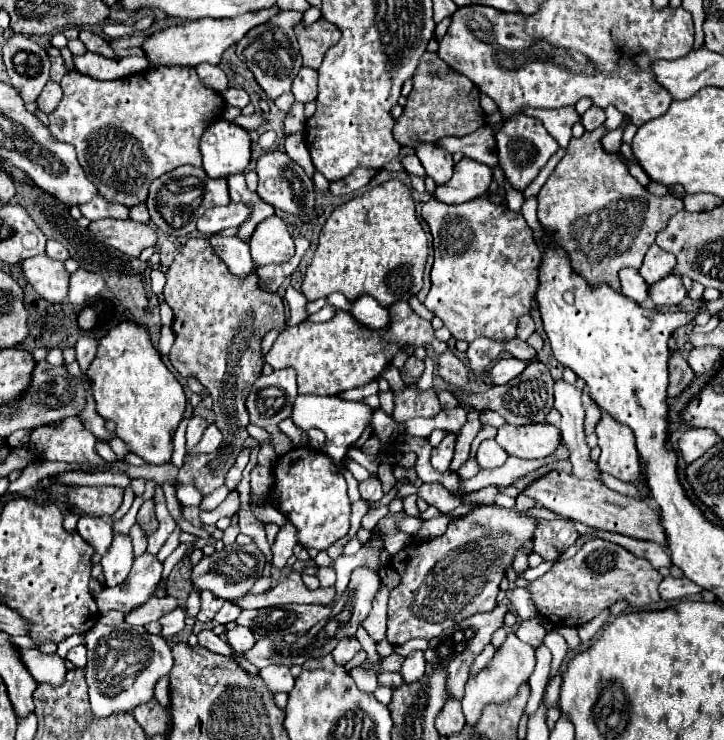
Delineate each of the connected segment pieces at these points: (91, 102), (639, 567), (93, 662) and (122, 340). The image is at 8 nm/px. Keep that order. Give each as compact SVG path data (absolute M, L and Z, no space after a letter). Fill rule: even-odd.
M153 67L113 81L99 81L71 71L61 79L63 99L49 115L49 131L55 139L69 143L77 149L77 159L85 169L87 179L97 187L99 195L109 203L133 207L147 201L151 181L179 165L201 167L199 139L211 123L223 119L223 97L205 87L193 67Z
M605 539L587 541L575 557L557 563L543 577L531 581L527 591L537 607L537 611L555 627L575 627L589 623L603 609L611 607L615 601L625 599L633 607L645 607L657 603L659 591L657 585L663 577L649 561L635 557L621 545L615 545Z
M97 623L85 633L87 647L87 667L85 677L89 685L91 711L97 717L107 717L111 713L133 711L137 705L147 703L155 695L155 685L161 677L171 673L173 653L163 639L163 635L151 635L145 627L131 627L127 623L109 627Z
M135 323L113 327L101 341L97 355L87 369L93 383L97 413L105 420L115 421L115 435L127 443L131 453L151 465L171 463L173 435L183 419L187 397L181 383L165 367L161 355L151 345L145 329Z

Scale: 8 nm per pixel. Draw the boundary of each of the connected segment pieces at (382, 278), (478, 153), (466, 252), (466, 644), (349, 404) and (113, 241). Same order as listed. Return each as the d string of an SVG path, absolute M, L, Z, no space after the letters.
M393 179L339 205L331 213L319 235L319 247L307 267L301 291L309 301L327 297L333 291L343 293L347 299L371 295L379 305L389 307L397 301L407 301L421 289L427 255L427 235L415 215L411 189Z
M481 127L479 131L465 135L465 137L447 137L437 141L439 147L445 151L453 153L463 153L469 159L475 159L479 163L485 163L489 167L497 165L497 147L495 147L495 137L489 127Z
M481 197L461 205L447 205L437 199L429 199L421 209L421 217L427 221L431 229L435 249L435 263L431 269L431 289L425 299L425 307L445 323L445 327L451 331L455 339L465 341L475 341L479 337L495 341L515 339L519 317L531 311L531 303L539 287L537 265L541 263L533 231L529 229L523 215L513 213L503 205L491 203L489 199Z
M499 603L491 613L479 613L479 615L473 615L471 619L463 619L463 623L455 623L447 631L443 631L443 635L429 641L429 649L425 651L425 657L435 669L441 669L447 673L447 697L449 699L463 697L463 689L469 677L469 667L473 665L475 657L483 651L483 647L491 641L491 635L495 633L495 629L503 627L505 613L507 613L507 605Z
M299 395L295 399L295 405L293 405L291 419L293 419L293 423L297 427L301 427L304 431L308 431L311 428L321 429L327 435L327 453L331 455L331 459L335 461L335 465L343 473L347 485L349 485L349 499L351 499L351 503L357 501L357 499L361 499L361 495L359 495L359 489L357 489L357 479L354 478L349 470L343 467L341 459L345 457L345 449L355 443L355 439L359 439L361 429L365 431L365 427L371 425L373 413L375 413L375 409L369 407L363 401L343 401L339 397Z
M131 219L93 221L89 225L89 231L103 243L131 257L139 257L143 249L153 247L157 243L157 235L147 223L137 223Z

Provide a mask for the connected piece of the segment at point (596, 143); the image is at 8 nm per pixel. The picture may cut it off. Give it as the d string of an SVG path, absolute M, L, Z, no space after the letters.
M597 127L595 131L585 131L583 137L571 139L567 147L567 155L559 161L547 183L541 187L537 201L537 217L541 225L549 231L555 247L561 247L571 261L571 267L577 275L587 279L589 285L611 285L611 289L619 291L619 271L623 267L641 267L643 255L655 243L655 235L669 223L671 215L679 213L685 205L683 199L667 193L657 197L649 193L627 167L625 157L617 153L609 153L603 149L603 137L607 135L607 127Z

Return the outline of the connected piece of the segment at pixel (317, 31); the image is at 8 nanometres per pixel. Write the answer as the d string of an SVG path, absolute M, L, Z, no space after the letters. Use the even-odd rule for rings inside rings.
M317 19L311 25L303 25L301 21L295 25L295 37L299 41L303 65L317 69L323 61L325 51L341 39L341 31L325 19Z

